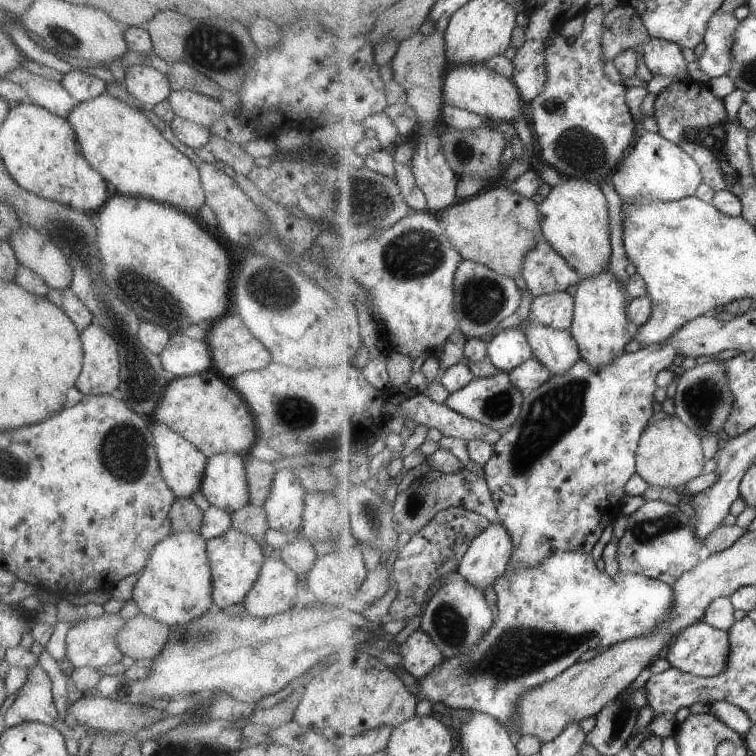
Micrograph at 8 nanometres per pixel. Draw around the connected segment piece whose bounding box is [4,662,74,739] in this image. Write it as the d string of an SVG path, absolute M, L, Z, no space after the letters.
M38 662L27 669L24 684L16 691L15 699L4 714L6 727L33 721L56 728L65 739L74 735L72 728L57 719L51 697L51 681Z

